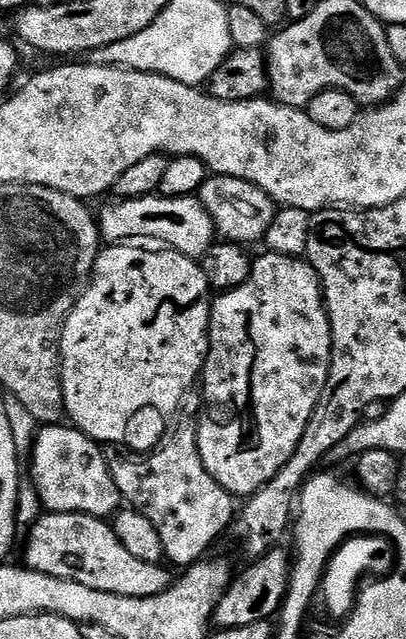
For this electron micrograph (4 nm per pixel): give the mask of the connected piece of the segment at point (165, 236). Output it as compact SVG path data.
M138 197L128 201L120 200L119 205L107 205L103 210L98 210L97 220L99 223L99 236L104 242L107 241L131 241L134 237L152 237L160 241L160 246L174 249L175 252L186 257L195 257L202 254L208 248L207 236L212 236L213 226L210 215L203 210L203 204L195 197Z

